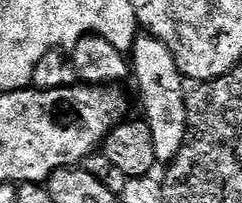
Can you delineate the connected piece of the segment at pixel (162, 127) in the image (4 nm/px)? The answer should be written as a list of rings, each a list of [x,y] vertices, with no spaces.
[[[141,33],[133,41],[131,57],[133,57],[133,79],[141,90],[141,107],[145,110],[143,119],[151,129],[155,153],[165,151],[167,144],[177,147],[177,135],[181,135],[181,131],[177,131],[177,103],[183,76],[171,49],[167,49],[163,41],[153,38],[152,35]]]

